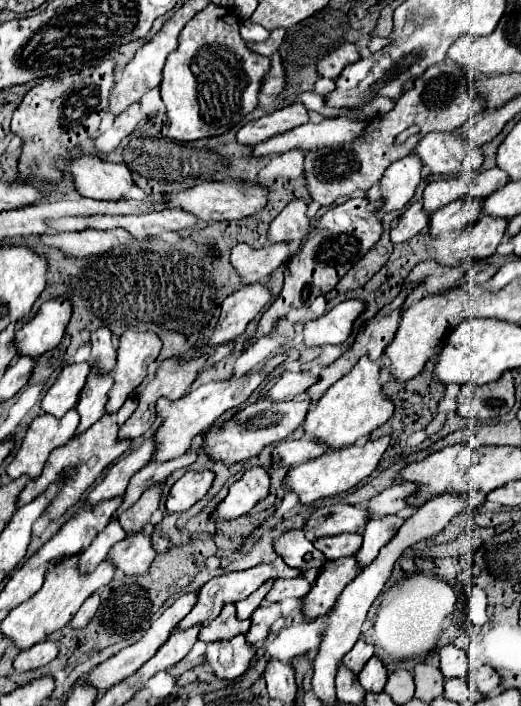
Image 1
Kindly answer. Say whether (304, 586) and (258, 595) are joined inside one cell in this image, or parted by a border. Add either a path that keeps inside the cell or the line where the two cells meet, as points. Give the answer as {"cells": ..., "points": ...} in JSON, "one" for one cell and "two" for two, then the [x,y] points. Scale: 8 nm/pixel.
{"cells":"two","points":[[263,602],[266,593],[272,588],[273,580]]}

